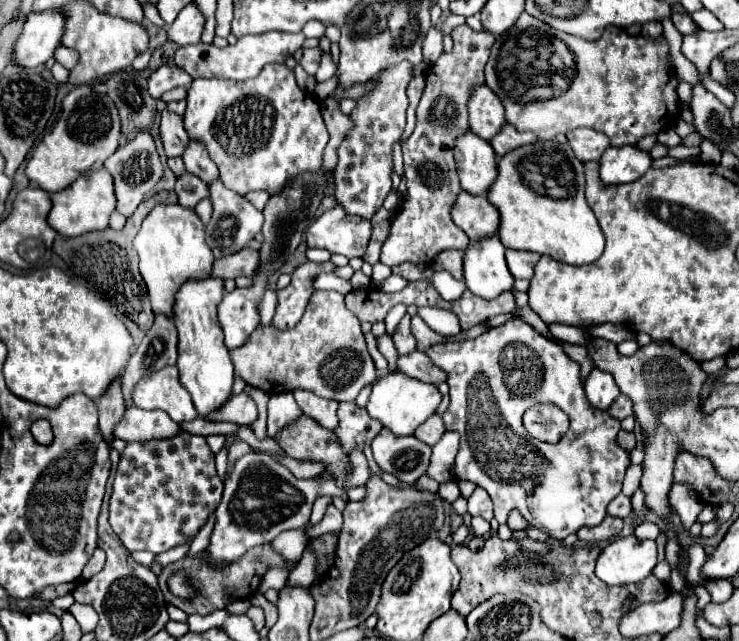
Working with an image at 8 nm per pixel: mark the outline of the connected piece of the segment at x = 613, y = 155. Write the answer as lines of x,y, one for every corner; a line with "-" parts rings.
625,145
625,147
607,147
605,153
599,159
599,175
603,183
613,185
613,183
631,183
639,179
647,169
651,167
651,157
647,151
639,151
637,147

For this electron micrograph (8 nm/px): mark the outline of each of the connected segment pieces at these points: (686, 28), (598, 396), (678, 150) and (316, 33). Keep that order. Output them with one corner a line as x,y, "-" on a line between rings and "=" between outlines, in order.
673,13
671,19
673,21
673,25
677,27
677,31
679,31
679,33
683,33
683,35
693,33
695,23
693,23
693,19
691,19
689,15
679,15
679,13
=
593,369
585,381
585,393
587,393
589,403
595,409
607,411
611,407
611,403
619,397
619,387
609,373
605,373
601,369
=
679,145
679,147
673,147
673,149
669,149
669,153
667,153
669,157
673,157
673,159
687,159
687,157
691,157
691,155
699,155
699,149
689,149
689,147
683,147
683,145
=
309,21
303,27
303,33
305,33
305,37
323,37
325,35
325,25
319,23
319,21

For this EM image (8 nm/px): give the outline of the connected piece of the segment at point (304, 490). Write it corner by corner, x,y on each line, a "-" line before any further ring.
251,451
243,455
225,475
225,491
219,509
215,511
215,525
209,547
203,549
207,565
225,569
227,565
239,561
249,549
271,543
281,531
305,527
317,497
340,497
349,502
343,489
333,479
317,475
303,481
267,453

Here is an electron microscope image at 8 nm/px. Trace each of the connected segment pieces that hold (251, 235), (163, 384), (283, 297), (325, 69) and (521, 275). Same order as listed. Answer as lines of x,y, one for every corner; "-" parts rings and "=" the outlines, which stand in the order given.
221,179
209,183
209,199
213,203
213,217
205,227
205,233
209,235
207,243
215,257
223,257
227,253
235,253
243,249
251,239
255,239
257,233
261,233
261,225
263,225
261,211
257,211
243,195
227,189
=
163,367
161,371
145,375
139,385
135,385
131,399
141,409
161,409
169,413
175,423
199,417
189,393
179,383
177,367
=
303,263
299,265
293,275
291,275
291,283
277,291
279,295
279,305
277,305
277,313
273,317
273,325
279,329
287,329
299,323
299,319
305,313
305,307
309,303
309,297
313,295
313,281
321,275
321,273
333,273
335,265
329,263
=
323,53
323,55
321,55
321,65
319,65
319,71
317,71
315,79
317,79
317,81
327,81
327,79
331,79
333,75
335,75
335,63
333,63
333,59
331,59
329,53
=
507,249
505,257
507,257
509,271
513,273
515,279
531,279
535,263
539,261
541,255
533,253
533,251
513,251
513,249

